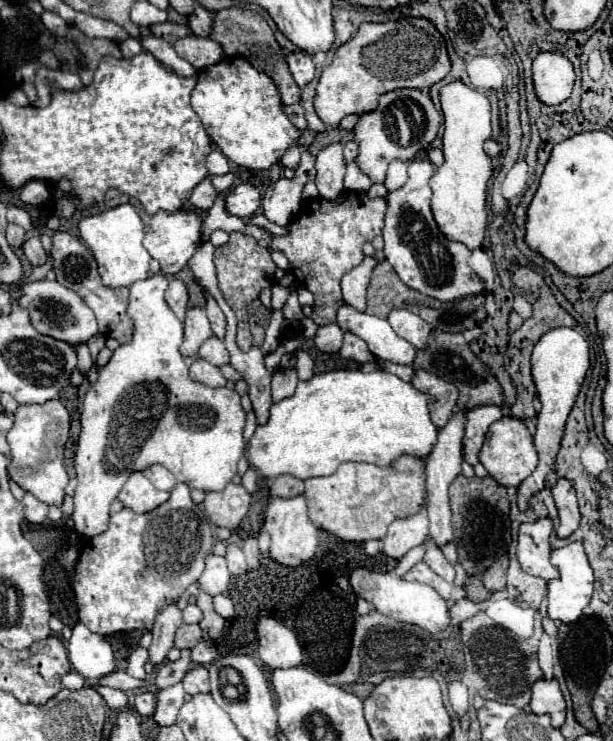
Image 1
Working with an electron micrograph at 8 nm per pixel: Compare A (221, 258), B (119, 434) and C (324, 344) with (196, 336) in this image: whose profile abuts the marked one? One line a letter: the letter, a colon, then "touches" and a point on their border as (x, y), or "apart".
A: apart
B: touches (181, 353)
C: apart

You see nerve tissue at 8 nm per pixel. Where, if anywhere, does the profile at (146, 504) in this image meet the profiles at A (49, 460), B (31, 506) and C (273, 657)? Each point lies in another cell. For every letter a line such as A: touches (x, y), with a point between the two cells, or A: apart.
A: apart
B: apart
C: apart

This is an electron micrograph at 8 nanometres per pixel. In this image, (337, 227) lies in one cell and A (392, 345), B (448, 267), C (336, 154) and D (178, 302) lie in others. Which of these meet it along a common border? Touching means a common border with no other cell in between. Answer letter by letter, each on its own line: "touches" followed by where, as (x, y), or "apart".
A: touches (337, 311)
B: touches (383, 217)
C: touches (327, 199)
D: apart

